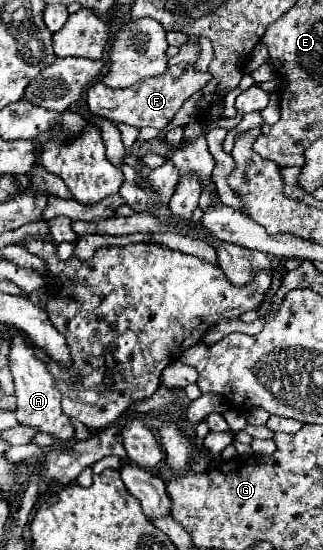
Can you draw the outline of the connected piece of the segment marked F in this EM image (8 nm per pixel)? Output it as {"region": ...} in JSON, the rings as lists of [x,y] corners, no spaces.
{"region":[[[183,62],[183,64],[169,66],[167,72],[161,74],[159,78],[143,80],[143,82],[139,82],[139,84],[135,84],[131,88],[123,88],[123,90],[109,88],[109,86],[103,86],[101,82],[95,82],[87,90],[87,106],[95,116],[107,118],[107,120],[111,120],[115,124],[123,122],[123,124],[131,124],[131,126],[137,126],[137,128],[151,126],[151,128],[161,130],[177,114],[181,104],[191,94],[205,88],[209,84],[209,80],[211,80],[209,72],[197,72],[193,66]]]}

